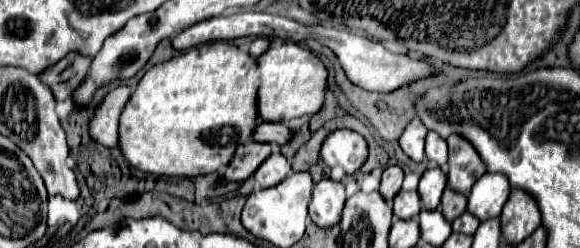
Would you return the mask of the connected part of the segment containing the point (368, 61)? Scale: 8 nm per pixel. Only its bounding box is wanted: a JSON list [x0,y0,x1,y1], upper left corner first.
[316,28,438,94]

